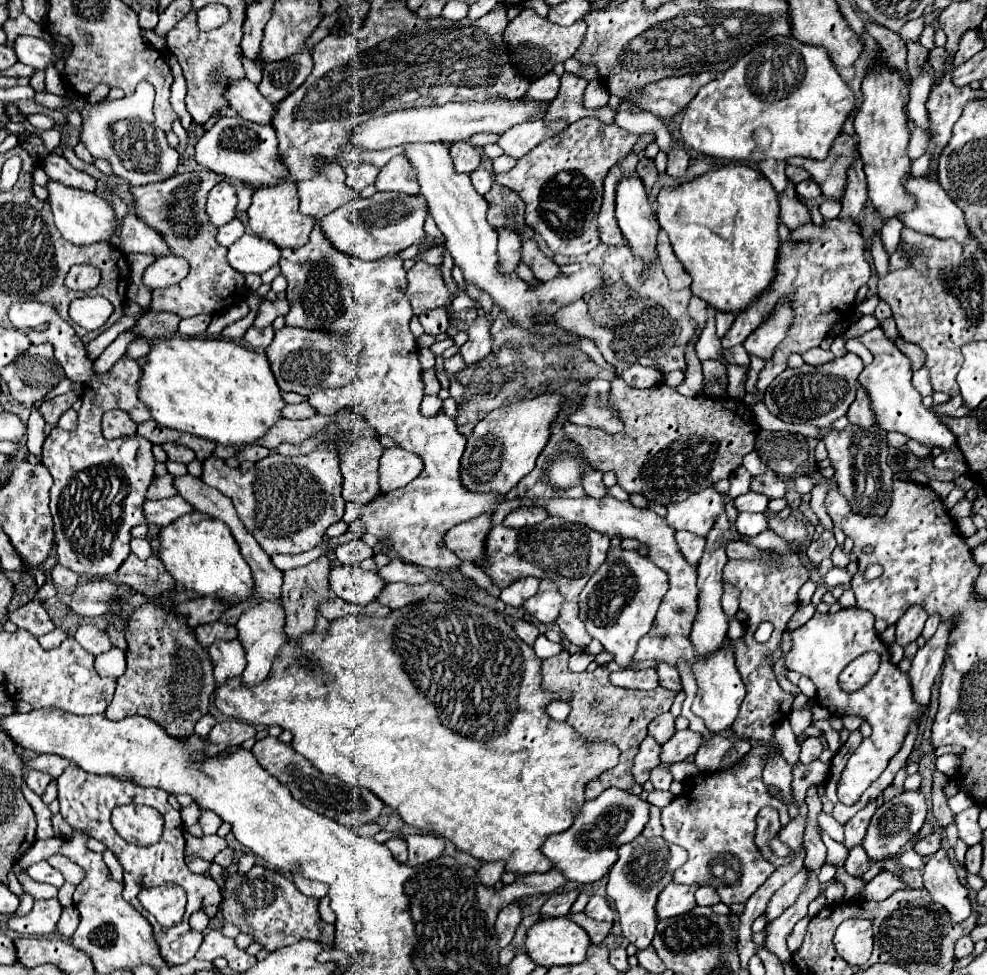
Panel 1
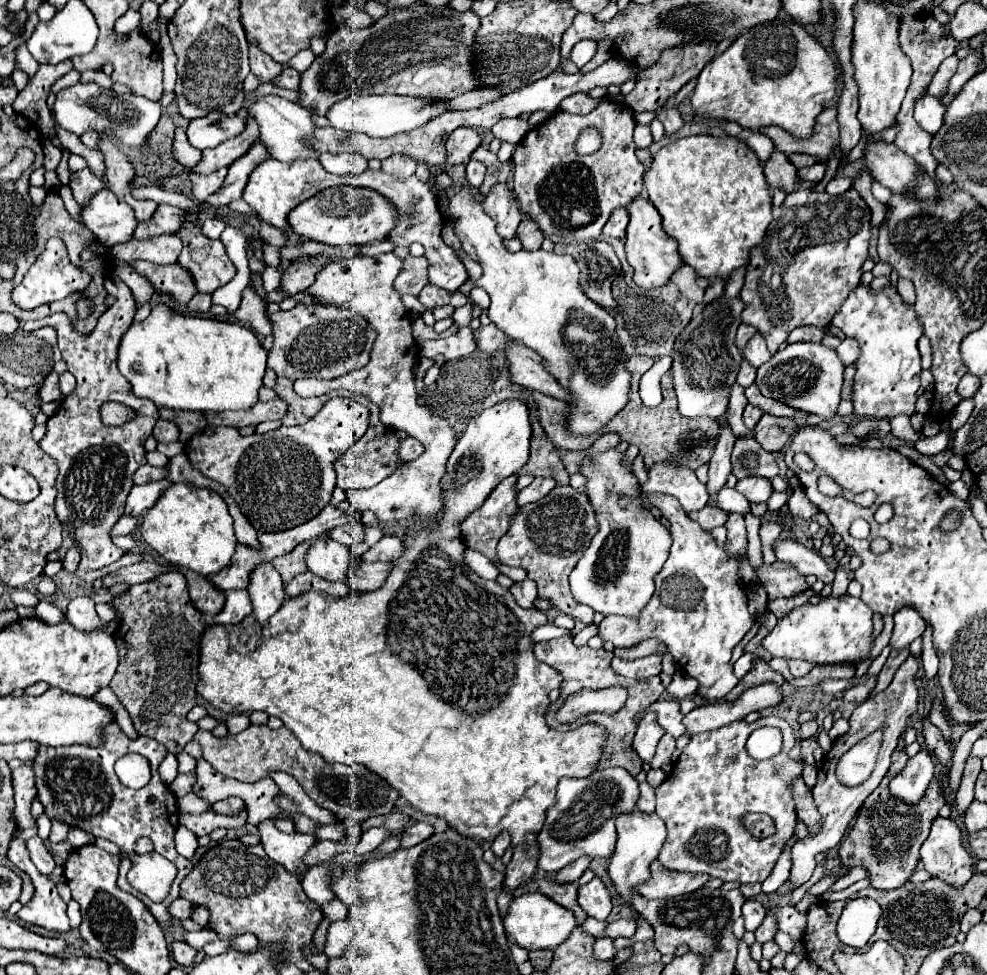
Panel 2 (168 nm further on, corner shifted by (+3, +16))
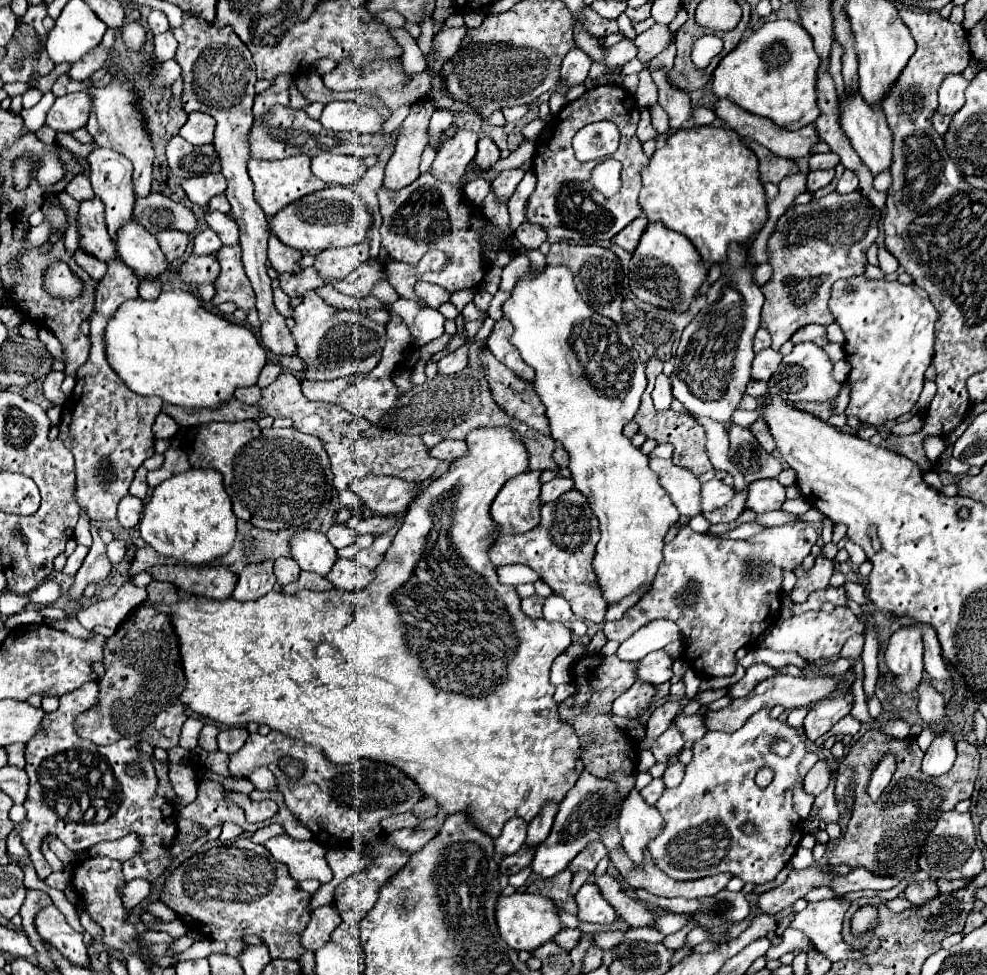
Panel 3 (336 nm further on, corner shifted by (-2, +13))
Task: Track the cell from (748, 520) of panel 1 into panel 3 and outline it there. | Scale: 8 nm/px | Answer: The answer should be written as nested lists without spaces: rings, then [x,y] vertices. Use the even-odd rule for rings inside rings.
[[[711,479],[701,485],[701,511],[709,513],[715,511],[731,501],[731,495],[735,493],[733,487],[725,485],[719,479]]]

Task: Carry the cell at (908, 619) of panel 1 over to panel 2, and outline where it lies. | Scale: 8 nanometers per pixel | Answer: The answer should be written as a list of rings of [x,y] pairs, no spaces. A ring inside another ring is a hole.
[[[902,608],[894,614],[894,634],[890,638],[890,646],[900,650],[908,648],[914,638],[918,638],[926,628],[924,618],[916,612],[916,608]]]

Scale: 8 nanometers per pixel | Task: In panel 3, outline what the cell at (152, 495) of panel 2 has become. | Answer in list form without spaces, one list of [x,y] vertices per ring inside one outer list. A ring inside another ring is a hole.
[[[131,495],[121,499],[119,501],[119,509],[117,509],[117,519],[119,519],[121,527],[125,527],[125,529],[135,527],[139,523],[141,509],[143,509],[143,501],[141,499],[135,499]]]

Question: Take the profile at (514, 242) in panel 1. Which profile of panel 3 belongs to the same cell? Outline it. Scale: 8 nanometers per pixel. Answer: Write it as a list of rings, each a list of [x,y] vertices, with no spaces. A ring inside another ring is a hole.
[[[511,169],[511,171],[503,171],[493,179],[493,191],[499,199],[509,199],[515,191],[515,187],[519,185],[519,181],[523,179],[523,171],[521,169]]]

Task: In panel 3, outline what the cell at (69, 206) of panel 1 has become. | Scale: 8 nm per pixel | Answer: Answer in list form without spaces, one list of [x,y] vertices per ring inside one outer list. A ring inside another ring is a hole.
[[[135,221],[127,223],[127,227],[123,227],[119,233],[117,253],[139,279],[161,277],[171,271],[171,265],[159,249],[157,239],[149,231],[143,231],[143,227],[139,227]]]

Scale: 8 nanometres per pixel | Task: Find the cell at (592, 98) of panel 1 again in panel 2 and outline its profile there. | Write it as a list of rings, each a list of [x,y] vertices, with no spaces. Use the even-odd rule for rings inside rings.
[[[492,88],[492,90],[474,90],[474,92],[466,92],[454,100],[450,100],[450,110],[470,110],[476,106],[482,106],[486,102],[494,102],[498,98],[502,98],[504,92],[500,92],[500,88]]]

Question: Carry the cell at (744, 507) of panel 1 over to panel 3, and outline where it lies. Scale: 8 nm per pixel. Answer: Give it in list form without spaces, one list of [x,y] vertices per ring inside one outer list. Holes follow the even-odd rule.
[[[761,479],[749,485],[747,507],[755,513],[781,509],[785,501],[785,487],[777,479]]]

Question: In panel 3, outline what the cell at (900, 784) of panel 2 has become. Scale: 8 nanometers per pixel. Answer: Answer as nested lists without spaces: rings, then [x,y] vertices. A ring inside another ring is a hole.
[[[943,731],[939,733],[931,747],[927,749],[925,753],[925,759],[923,759],[923,773],[925,775],[931,775],[931,777],[939,777],[943,775],[949,767],[953,767],[953,761],[957,757],[957,751],[955,751],[955,741],[953,741],[953,735],[949,731]]]

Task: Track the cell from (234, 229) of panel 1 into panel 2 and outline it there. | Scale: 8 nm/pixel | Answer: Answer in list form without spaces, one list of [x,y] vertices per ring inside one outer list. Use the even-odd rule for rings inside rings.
[[[214,216],[214,218],[208,218],[204,224],[202,224],[202,232],[208,236],[208,238],[220,238],[222,230],[226,228],[226,220],[222,216]]]

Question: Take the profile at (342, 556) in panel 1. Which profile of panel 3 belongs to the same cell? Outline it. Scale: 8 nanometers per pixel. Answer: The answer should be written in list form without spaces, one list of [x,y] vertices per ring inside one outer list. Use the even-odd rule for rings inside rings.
[[[333,525],[333,527],[327,531],[327,539],[329,539],[329,543],[331,543],[335,549],[343,549],[343,547],[355,543],[357,533],[355,533],[351,527],[345,527],[345,525]]]

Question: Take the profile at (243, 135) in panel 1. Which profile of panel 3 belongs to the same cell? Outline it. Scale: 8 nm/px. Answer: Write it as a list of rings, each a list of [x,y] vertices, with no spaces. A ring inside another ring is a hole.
[[[195,111],[195,113],[189,113],[189,119],[181,127],[179,135],[193,145],[207,145],[207,143],[213,143],[215,127],[216,121],[213,117],[209,117],[207,113]]]

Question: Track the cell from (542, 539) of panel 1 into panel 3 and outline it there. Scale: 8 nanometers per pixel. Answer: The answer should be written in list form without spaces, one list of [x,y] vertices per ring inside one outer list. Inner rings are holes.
[[[571,489],[559,497],[555,503],[545,503],[541,507],[541,523],[523,533],[523,535],[499,535],[491,547],[491,563],[511,565],[521,563],[539,573],[539,577],[553,589],[555,595],[561,595],[569,601],[575,617],[587,623],[603,623],[607,611],[607,599],[597,585],[597,575],[591,567],[595,557],[595,545],[599,541],[597,519],[589,509],[587,499]]]

